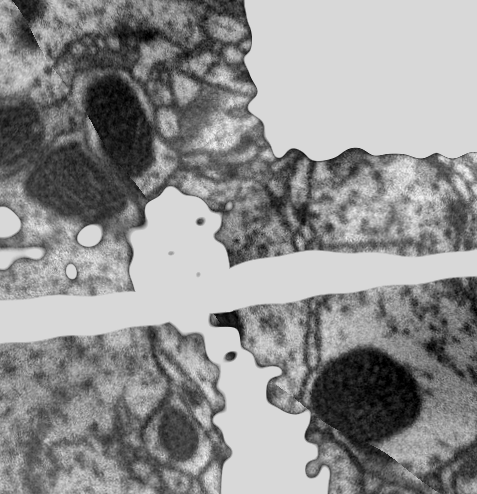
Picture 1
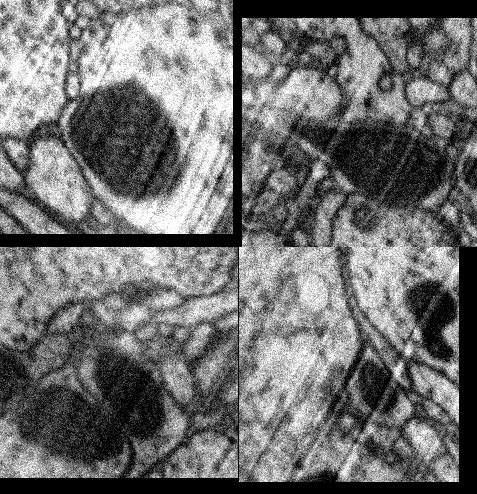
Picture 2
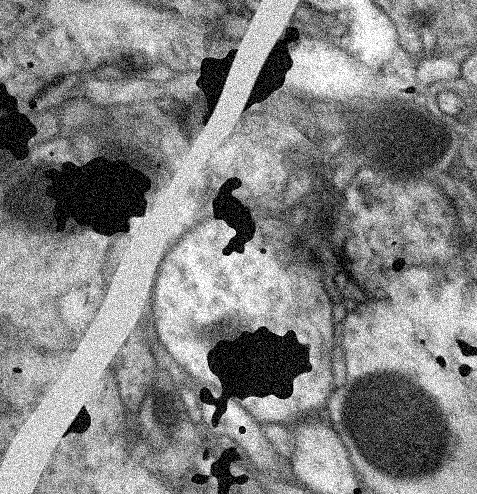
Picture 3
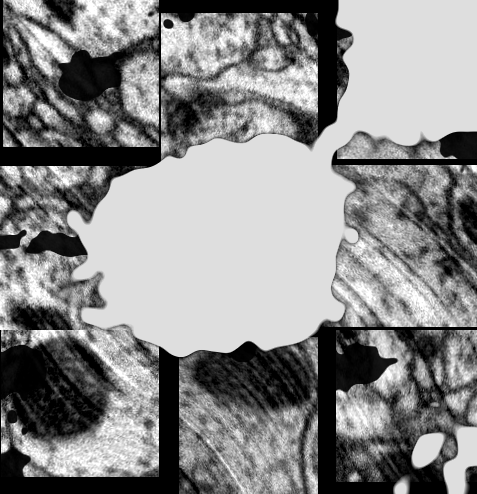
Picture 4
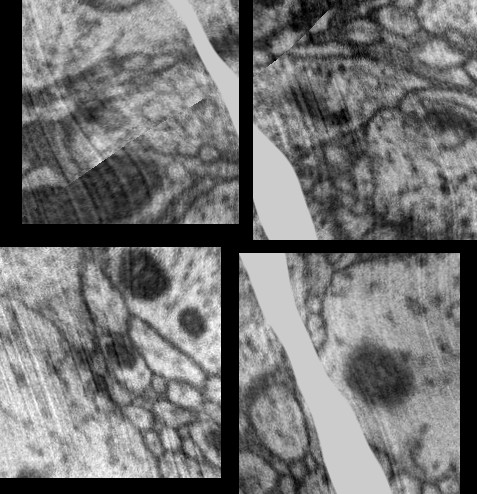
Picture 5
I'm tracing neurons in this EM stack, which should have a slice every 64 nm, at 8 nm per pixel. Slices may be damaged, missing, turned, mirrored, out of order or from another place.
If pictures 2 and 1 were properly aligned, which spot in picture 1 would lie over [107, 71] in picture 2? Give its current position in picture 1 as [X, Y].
[343, 341]

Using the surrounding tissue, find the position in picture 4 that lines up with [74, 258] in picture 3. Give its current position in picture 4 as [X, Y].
[279, 431]

